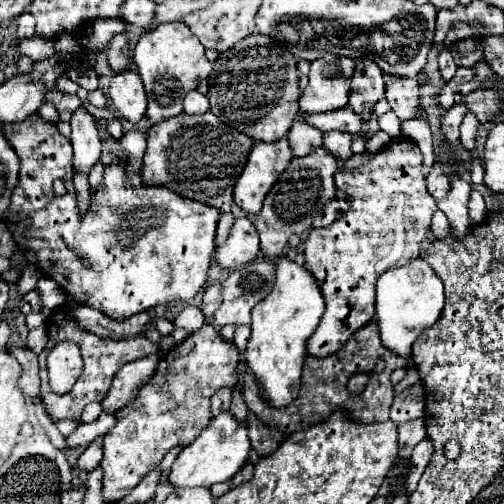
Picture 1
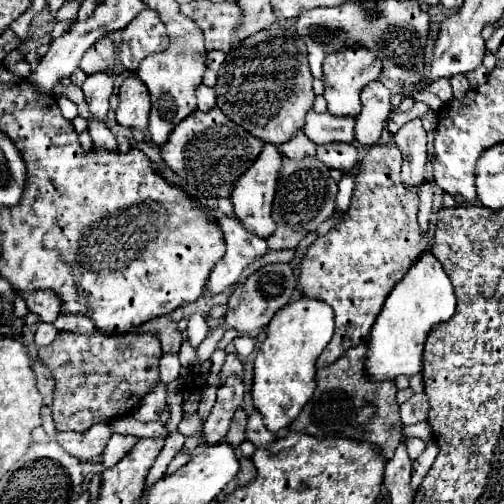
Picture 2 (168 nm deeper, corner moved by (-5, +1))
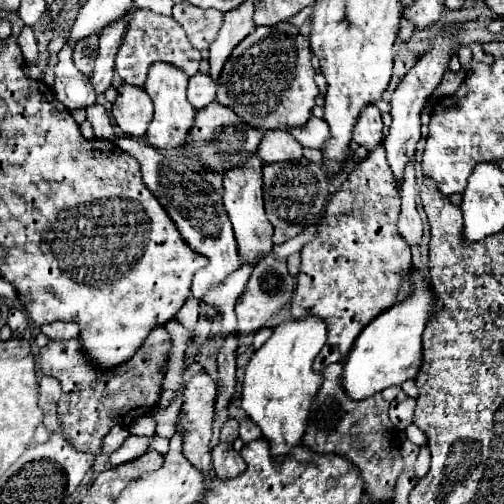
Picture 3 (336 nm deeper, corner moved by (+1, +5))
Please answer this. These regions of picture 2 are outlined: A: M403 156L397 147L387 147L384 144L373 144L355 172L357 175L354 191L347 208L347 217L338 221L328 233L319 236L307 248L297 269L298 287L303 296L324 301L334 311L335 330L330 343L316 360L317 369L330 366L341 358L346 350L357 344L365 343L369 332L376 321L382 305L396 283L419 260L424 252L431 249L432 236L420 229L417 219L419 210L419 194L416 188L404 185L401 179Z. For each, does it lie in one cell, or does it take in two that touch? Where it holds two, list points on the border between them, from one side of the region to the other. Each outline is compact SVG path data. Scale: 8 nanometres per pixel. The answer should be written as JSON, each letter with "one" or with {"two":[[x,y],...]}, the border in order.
{"A":"one"}

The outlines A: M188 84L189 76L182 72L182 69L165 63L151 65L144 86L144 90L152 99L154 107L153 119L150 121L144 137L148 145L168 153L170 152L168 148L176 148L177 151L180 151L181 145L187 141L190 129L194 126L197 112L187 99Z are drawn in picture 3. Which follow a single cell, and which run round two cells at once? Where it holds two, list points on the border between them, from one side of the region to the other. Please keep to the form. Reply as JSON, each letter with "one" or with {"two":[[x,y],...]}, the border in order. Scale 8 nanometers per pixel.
{"A":"one"}

